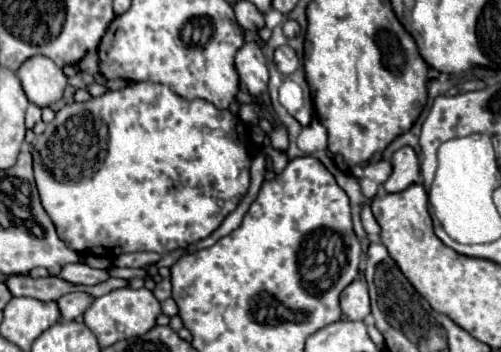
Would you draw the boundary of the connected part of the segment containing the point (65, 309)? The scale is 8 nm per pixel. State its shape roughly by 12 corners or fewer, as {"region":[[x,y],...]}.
{"region":[[70,292],[56,300],[64,320],[76,320],[92,304],[86,292]]}

